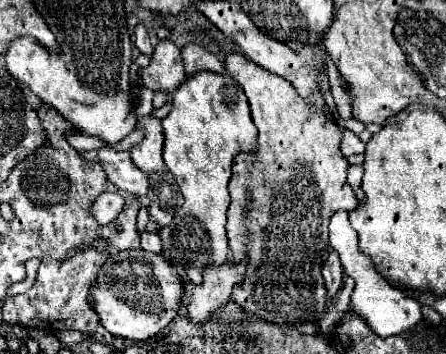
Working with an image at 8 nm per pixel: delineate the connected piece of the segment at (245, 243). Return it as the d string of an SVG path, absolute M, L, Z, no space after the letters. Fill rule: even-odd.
M230 53L224 61L226 73L244 89L252 111L252 121L258 129L258 145L254 153L238 153L234 157L232 179L228 185L232 195L226 225L228 245L236 261L246 259L246 271L238 287L234 287L232 299L242 309L278 325L292 325L302 319L320 319L326 313L326 287L320 257L328 247L330 217L338 209L354 211L354 207L358 207L358 199L346 181L350 165L340 153L342 129L334 119L330 119L320 91L314 91L310 99L302 99L290 81L262 69L244 55ZM248 193L252 195L252 207L248 217L244 217Z

